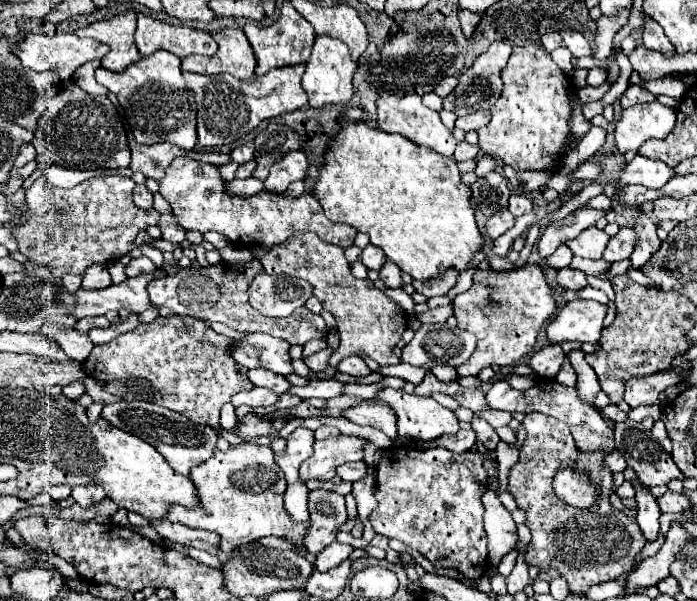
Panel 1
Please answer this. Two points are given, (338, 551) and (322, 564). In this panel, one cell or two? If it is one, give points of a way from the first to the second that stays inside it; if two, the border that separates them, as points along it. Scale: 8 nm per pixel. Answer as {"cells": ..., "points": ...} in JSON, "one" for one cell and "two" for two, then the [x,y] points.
{"cells":"one","points":[[330,560]]}

